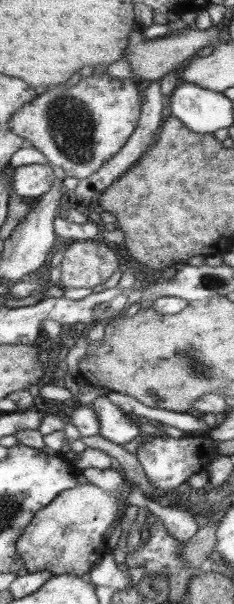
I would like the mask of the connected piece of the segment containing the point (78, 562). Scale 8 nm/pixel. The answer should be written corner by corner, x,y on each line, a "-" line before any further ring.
90,482
77,484
75,488
61,492
55,500
31,517
16,540
16,553
23,561
25,570
29,573
48,570
55,576
63,573
80,577
86,576
96,561
110,552
110,548
105,544
106,530
118,513
118,506
121,503
127,503
126,501
125,491
107,493

